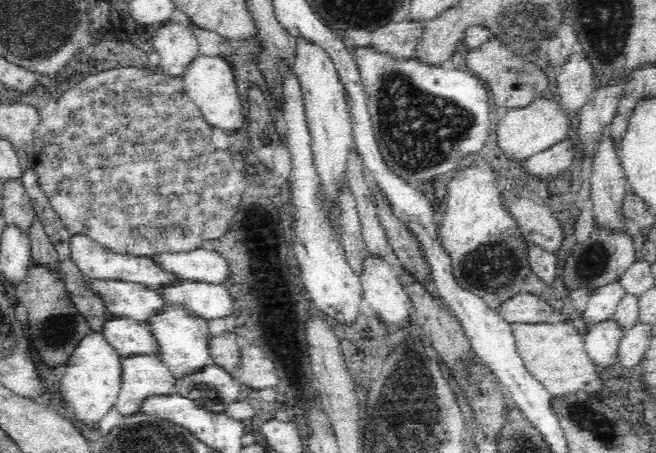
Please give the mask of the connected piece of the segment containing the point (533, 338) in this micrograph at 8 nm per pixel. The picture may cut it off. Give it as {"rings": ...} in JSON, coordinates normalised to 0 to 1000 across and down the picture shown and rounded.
{"rings":[[[843,704],[832,713],[782,711],[777,720],[802,815],[841,868],[841,874],[851,876],[883,863],[896,872],[912,870],[924,857],[921,839],[915,834],[916,812],[896,784],[887,737],[869,711],[851,711]]]}

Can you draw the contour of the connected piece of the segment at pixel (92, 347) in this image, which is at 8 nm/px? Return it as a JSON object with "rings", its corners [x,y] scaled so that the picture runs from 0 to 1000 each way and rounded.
{"rings":[[[137,728],[122,748],[98,801],[99,817],[90,850],[95,885],[113,905],[114,923],[133,945],[140,945],[171,896],[175,896],[184,861],[186,790],[188,786],[165,757],[157,731]]]}

